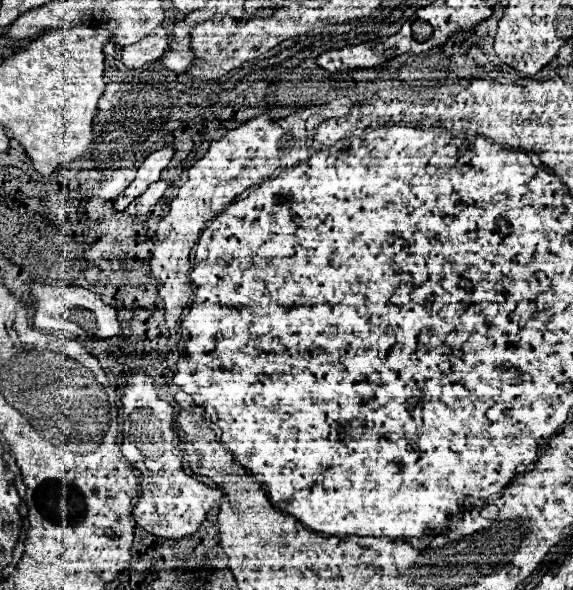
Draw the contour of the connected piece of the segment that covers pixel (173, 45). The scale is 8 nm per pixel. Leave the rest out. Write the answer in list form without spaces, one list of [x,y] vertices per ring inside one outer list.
[[[186,16],[184,20],[178,20],[174,24],[174,40],[170,38],[170,46],[166,54],[162,56],[162,64],[172,72],[186,72],[188,64],[192,64],[192,50],[190,50],[190,28],[198,22],[192,20],[192,16]]]

